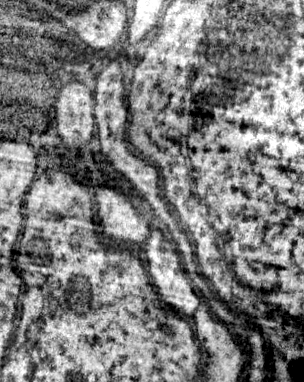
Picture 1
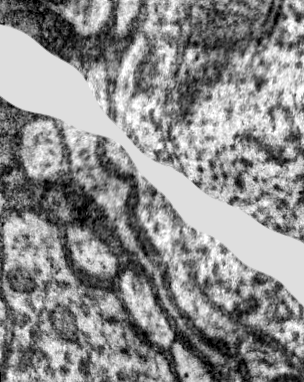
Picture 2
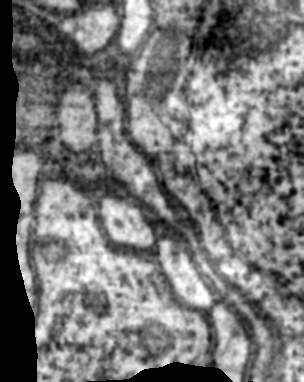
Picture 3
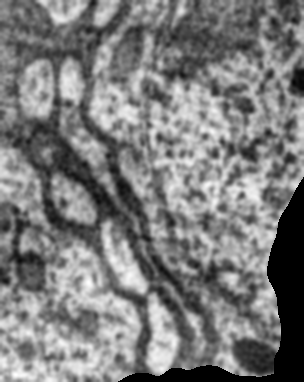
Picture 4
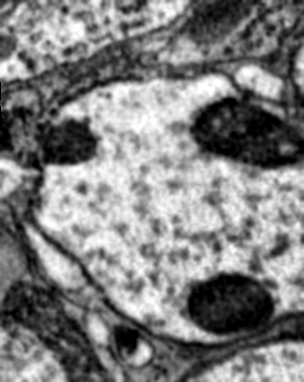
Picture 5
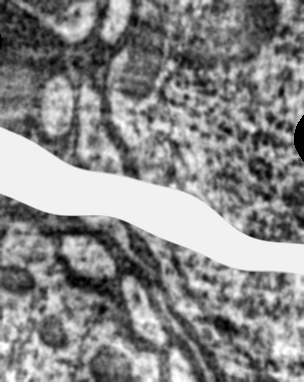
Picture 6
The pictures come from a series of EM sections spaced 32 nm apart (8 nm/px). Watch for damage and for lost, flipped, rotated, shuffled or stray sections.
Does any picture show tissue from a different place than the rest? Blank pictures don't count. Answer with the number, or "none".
5

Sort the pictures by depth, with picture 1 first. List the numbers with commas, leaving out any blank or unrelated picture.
1, 2, 4, 3, 6

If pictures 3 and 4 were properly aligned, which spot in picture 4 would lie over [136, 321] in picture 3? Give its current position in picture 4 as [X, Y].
[70, 303]

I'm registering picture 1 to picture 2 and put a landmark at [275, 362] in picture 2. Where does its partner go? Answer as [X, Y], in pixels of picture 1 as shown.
[295, 344]

